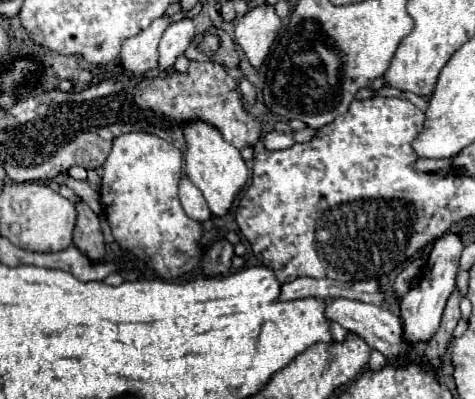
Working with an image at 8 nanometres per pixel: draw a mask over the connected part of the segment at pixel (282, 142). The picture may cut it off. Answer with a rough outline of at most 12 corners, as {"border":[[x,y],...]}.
{"border":[[275,130],[263,136],[269,151],[291,147],[295,141]]}

